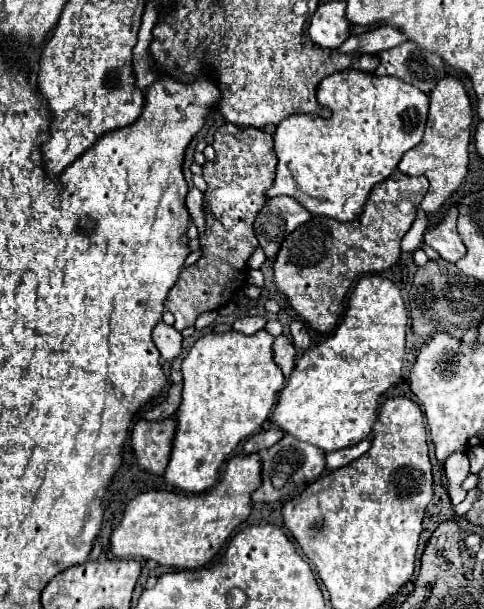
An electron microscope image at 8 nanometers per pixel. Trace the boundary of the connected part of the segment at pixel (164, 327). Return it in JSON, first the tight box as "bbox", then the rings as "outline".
{"bbox":[152,322,182,360],"outline":[[[158,322],[154,332],[152,332],[152,338],[154,338],[154,344],[160,350],[160,356],[164,360],[174,360],[180,354],[182,334],[174,326]]]}

